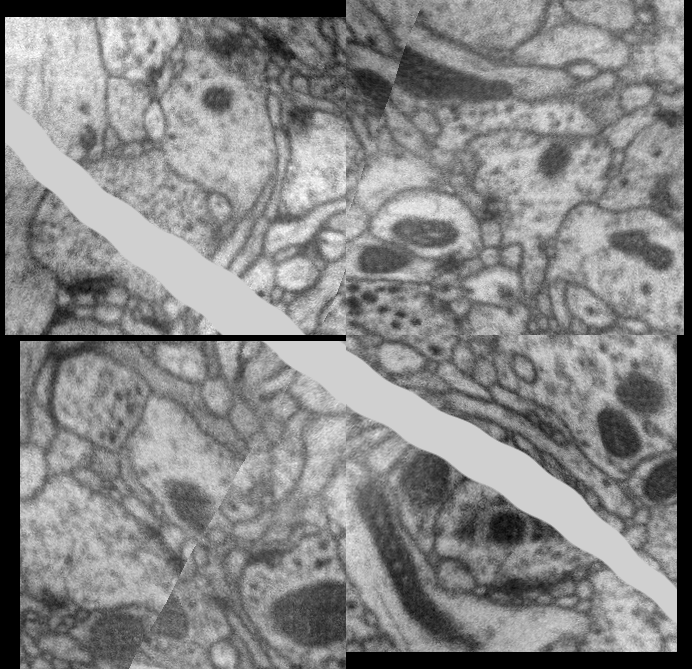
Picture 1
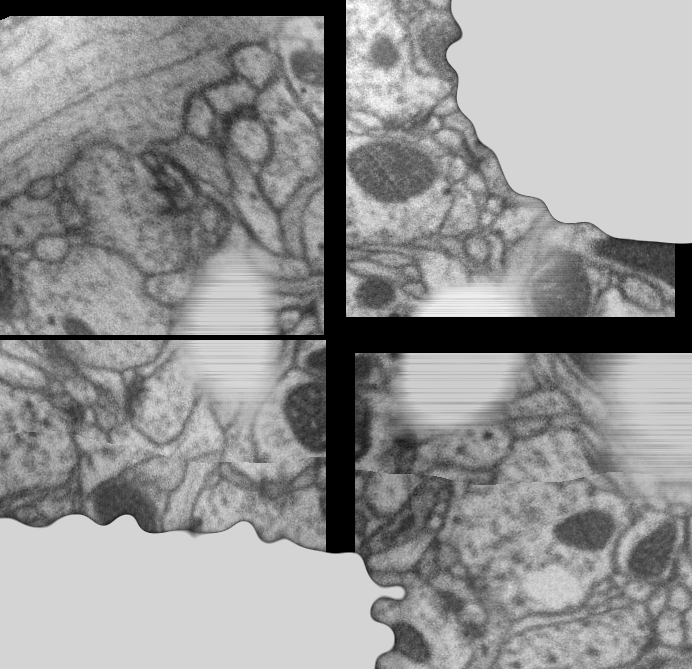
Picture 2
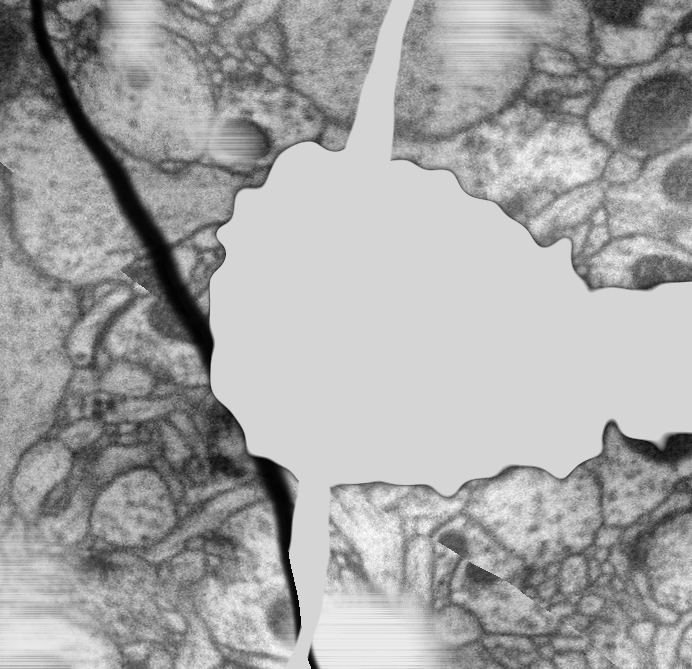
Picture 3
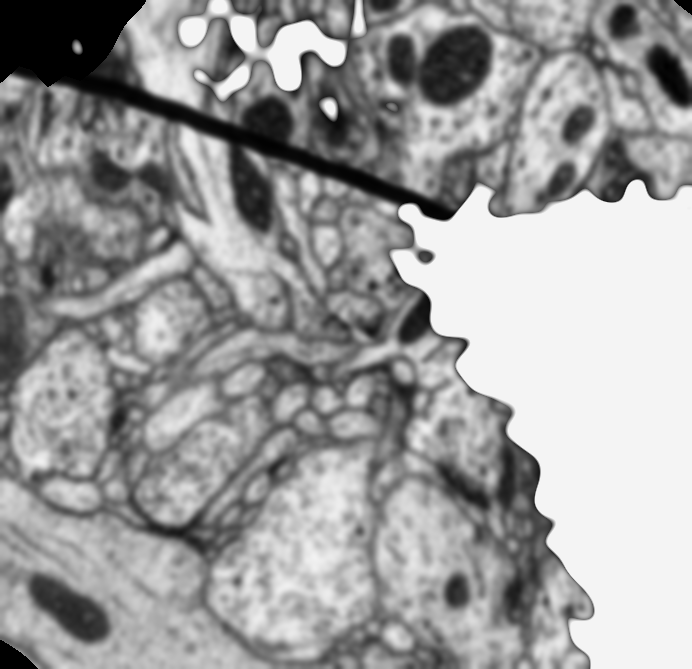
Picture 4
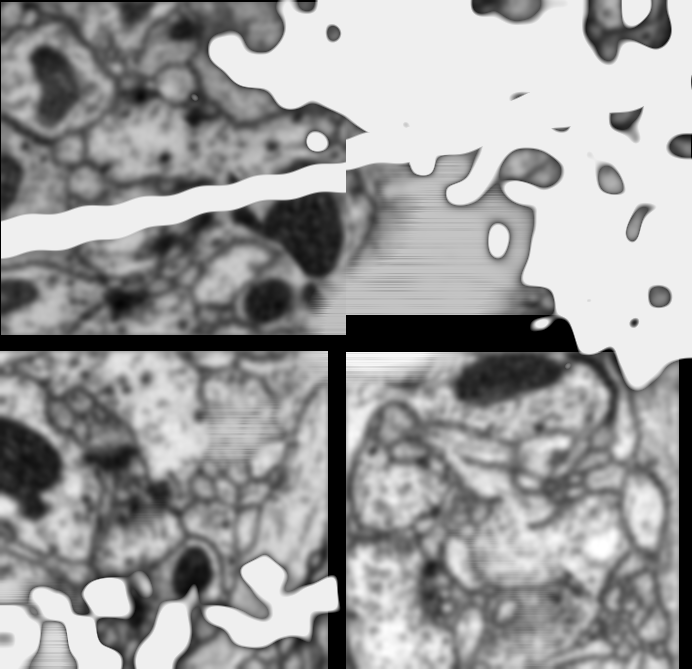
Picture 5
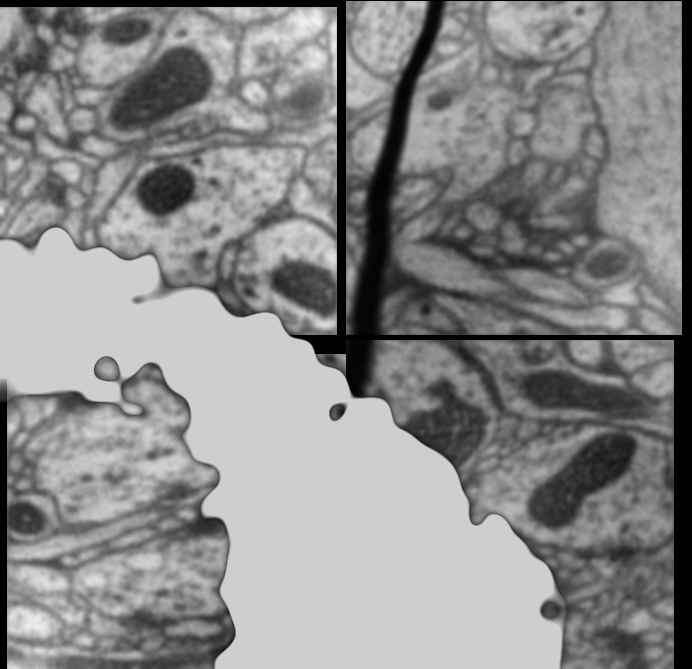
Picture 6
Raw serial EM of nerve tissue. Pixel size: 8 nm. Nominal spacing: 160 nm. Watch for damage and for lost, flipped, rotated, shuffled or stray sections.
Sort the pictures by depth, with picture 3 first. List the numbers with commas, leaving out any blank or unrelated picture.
3, 5, 4, 1, 2, 6

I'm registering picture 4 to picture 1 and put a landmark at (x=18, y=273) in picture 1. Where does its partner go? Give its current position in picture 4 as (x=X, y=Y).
(x=204, y=604)

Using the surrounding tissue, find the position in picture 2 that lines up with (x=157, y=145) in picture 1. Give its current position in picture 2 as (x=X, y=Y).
(x=68, y=246)

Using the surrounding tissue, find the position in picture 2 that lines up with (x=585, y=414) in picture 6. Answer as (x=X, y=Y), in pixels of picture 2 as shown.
(x=298, y=105)

